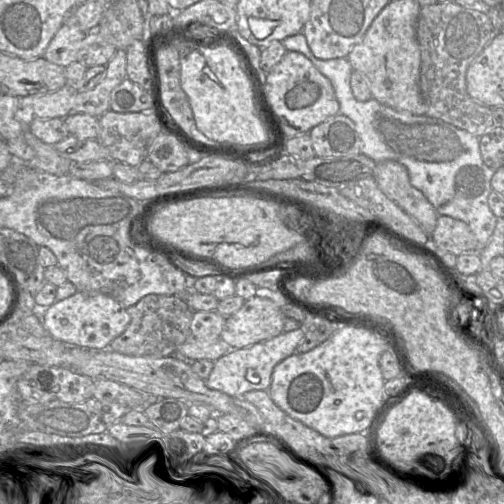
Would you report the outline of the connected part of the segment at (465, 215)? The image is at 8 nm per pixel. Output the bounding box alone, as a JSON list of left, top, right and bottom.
[282,32,498,253]

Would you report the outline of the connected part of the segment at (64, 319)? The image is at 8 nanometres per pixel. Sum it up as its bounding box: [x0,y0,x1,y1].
[39,291,131,348]

